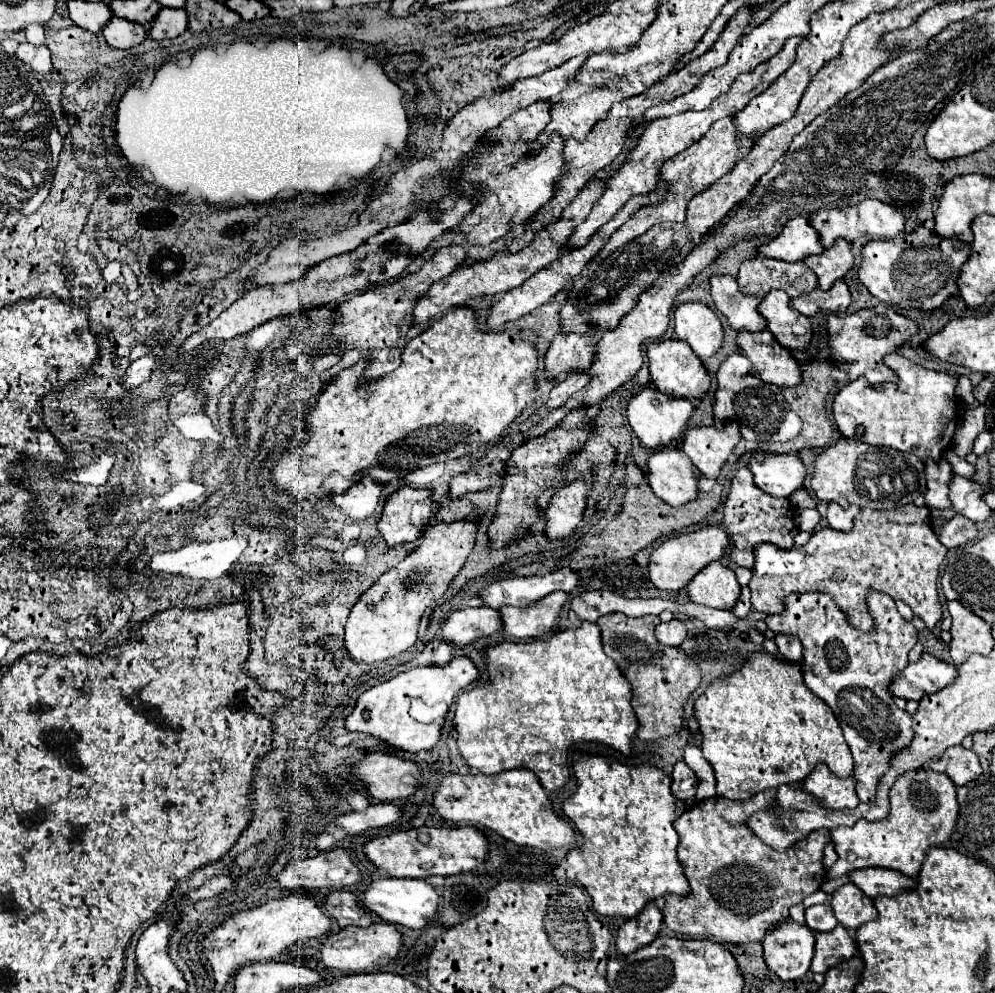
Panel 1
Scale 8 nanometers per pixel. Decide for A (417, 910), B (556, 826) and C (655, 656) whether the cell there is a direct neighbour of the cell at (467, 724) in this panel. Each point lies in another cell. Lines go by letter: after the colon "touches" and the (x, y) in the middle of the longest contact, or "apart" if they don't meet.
A: apart
B: touches (515, 768)
C: touches (622, 674)

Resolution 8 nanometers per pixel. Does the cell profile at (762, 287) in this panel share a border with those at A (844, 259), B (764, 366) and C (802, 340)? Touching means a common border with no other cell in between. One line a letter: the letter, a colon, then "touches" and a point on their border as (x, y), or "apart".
A: touches (813, 272)
B: apart
C: touches (777, 289)

